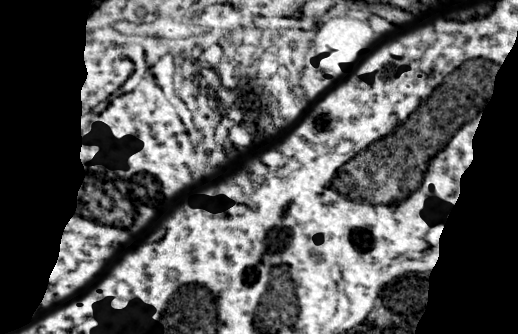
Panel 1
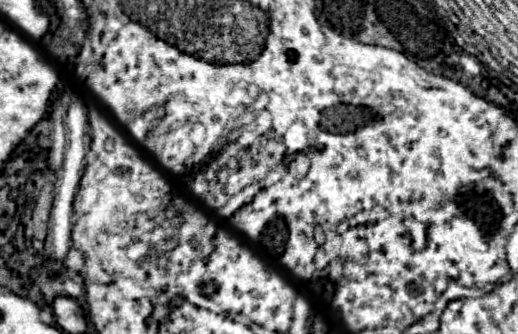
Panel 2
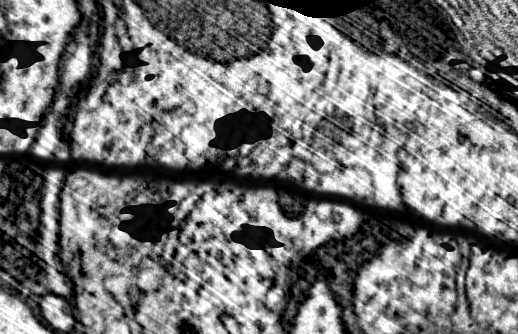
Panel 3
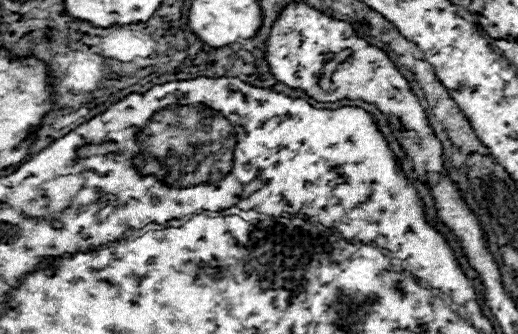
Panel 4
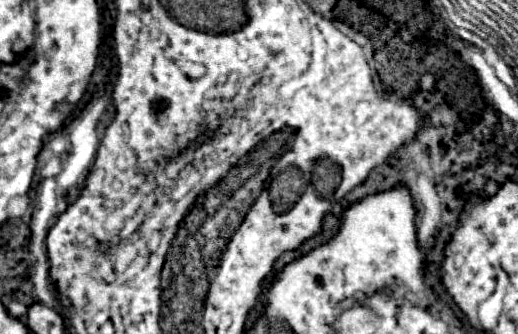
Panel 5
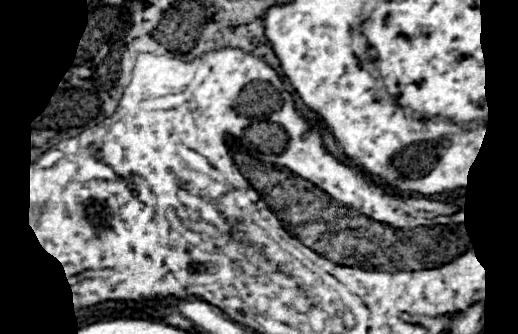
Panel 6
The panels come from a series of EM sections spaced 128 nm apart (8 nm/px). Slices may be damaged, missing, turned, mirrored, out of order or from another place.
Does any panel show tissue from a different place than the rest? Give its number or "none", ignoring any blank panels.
4

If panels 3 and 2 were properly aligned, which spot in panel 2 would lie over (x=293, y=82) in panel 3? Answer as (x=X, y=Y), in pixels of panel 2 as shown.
(x=285, y=78)

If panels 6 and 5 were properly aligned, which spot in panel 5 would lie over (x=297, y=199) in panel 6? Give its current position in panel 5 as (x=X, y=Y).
(x=228, y=206)

